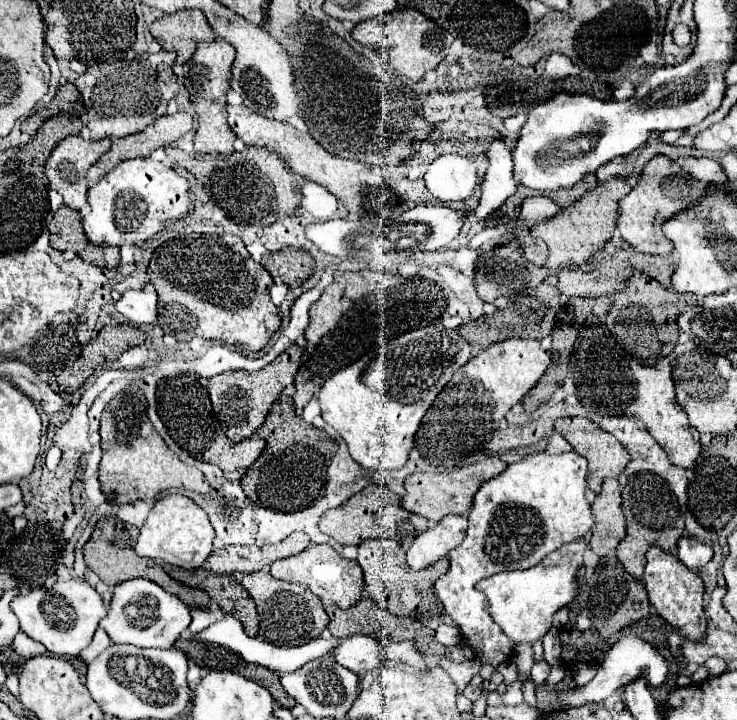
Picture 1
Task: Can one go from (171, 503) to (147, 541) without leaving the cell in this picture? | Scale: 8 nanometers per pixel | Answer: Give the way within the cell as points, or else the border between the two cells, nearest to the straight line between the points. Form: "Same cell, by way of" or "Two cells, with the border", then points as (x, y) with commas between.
Same cell, by way of (167, 526)

